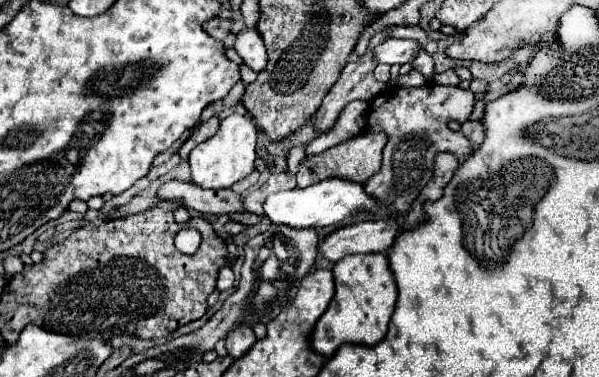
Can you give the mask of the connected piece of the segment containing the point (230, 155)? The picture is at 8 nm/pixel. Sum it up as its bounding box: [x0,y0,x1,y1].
[190,115,258,189]

